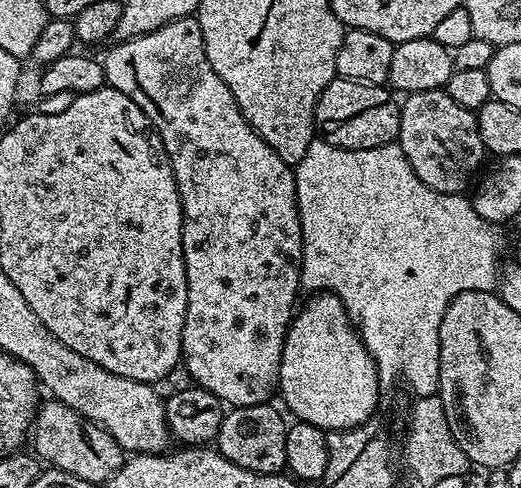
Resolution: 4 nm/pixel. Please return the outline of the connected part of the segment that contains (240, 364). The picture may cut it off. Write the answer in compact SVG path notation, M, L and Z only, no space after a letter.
M196 16L180 17L155 31L130 41L119 41L112 46L106 57L103 57L105 66L105 80L108 88L117 89L127 95L147 115L153 128L161 136L163 147L169 156L173 174L177 180L177 190L181 196L181 210L183 211L183 259L187 271L187 315L183 327L181 340L181 361L183 369L193 376L194 386L211 391L222 403L229 407L242 405L263 405L274 396L281 376L281 356L283 343L295 316L295 306L298 304L297 293L301 289L301 216L297 210L297 178L294 170L270 147L261 136L247 123L247 119L239 111L235 103L235 95L219 79L215 67L207 59L207 51L203 47L203 31L199 27Z

